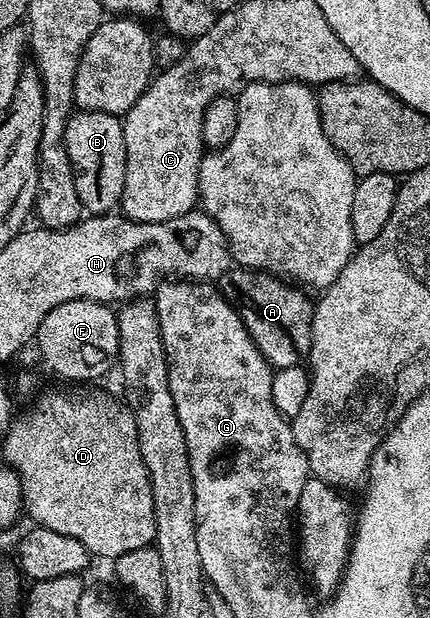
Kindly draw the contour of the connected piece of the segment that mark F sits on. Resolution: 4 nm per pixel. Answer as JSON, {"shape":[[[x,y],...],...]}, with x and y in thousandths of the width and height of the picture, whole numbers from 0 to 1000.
{"shape":[[[163,485],[153,492],[135,492],[126,505],[107,505],[93,534],[81,544],[93,553],[93,573],[102,586],[140,612],[160,612],[167,621],[214,621],[221,612],[233,612],[251,597],[272,591],[279,576],[279,552],[274,550],[274,521],[270,502],[258,494],[209,485]]]}

